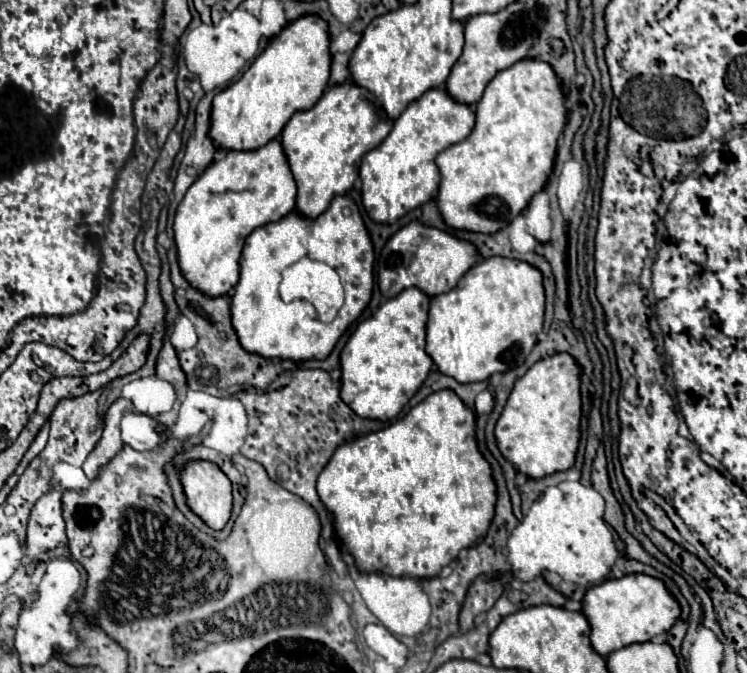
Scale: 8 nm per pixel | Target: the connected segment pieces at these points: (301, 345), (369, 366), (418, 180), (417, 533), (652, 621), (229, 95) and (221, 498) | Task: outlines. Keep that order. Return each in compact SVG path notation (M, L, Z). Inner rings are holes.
M342 194L334 196L330 208L318 218L306 218L298 210L292 210L278 222L256 228L246 238L244 252L240 258L240 280L232 296L232 326L240 338L240 344L264 358L284 360L324 360L346 328L358 320L362 310L368 306L374 286L374 246L364 226L358 204ZM304 256L322 260L332 266L342 280L346 300L342 310L332 322L320 322L310 304L284 304L278 294L282 270L296 264Z
M406 288L398 296L384 300L376 314L360 322L348 338L340 356L340 396L358 416L382 422L396 418L426 380L426 374L434 364L424 350L428 308L428 294L418 288Z
M432 88L410 102L400 118L394 120L394 128L386 140L362 158L362 204L368 216L374 222L392 224L406 212L434 198L440 184L440 170L434 162L436 156L444 148L462 142L474 130L474 122L476 116L472 108L450 98L446 88Z
M438 390L438 394L430 394L418 406L414 406L404 418L396 420L388 428L370 432L362 438L354 438L354 442L346 442L346 446L338 446L338 450L332 454L330 462L318 476L318 494L320 494L320 500L326 504L326 508L332 512L336 536L346 544L346 548L354 556L358 570L380 572L380 574L388 574L388 576L414 576L414 578L418 576L422 580L436 576L444 566L448 566L460 554L462 548L470 548L470 546L476 546L478 542L482 542L482 538L486 536L486 530L492 522L492 516L494 516L494 498L498 498L494 478L492 478L492 466L478 450L476 414L472 408L468 408L462 402L462 398L458 398L458 394L454 390Z
M628 574L620 580L606 580L590 588L582 604L582 612L592 626L590 642L602 656L636 642L648 642L668 632L680 618L680 604L668 592L666 584L648 574Z
M304 14L276 34L250 68L212 102L210 138L228 150L254 150L278 138L294 112L318 102L330 78L330 28L318 14Z
M190 462L180 474L188 506L214 530L224 528L232 512L232 486L212 462Z

